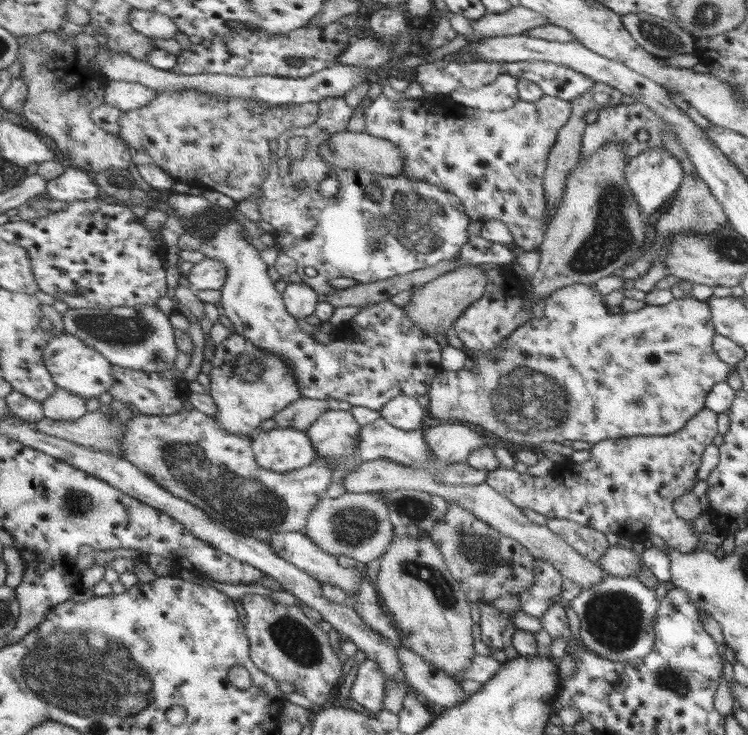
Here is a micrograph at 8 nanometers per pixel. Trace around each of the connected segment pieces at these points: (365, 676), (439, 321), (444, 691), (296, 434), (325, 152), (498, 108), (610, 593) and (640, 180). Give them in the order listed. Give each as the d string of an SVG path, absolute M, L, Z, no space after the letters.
M370 658L359 664L356 679L350 688L350 698L357 707L380 714L386 700L386 676L379 663Z
M462 265L432 282L416 288L413 291L411 302L404 307L409 310L413 321L423 328L423 332L446 335L446 330L455 326L456 321L464 312L487 294L489 286L489 274L484 268L479 268L478 265Z
M405 644L396 645L408 680L418 690L420 695L437 709L437 711L443 710L444 708L450 709L470 697L470 695L464 692L461 683L445 670L438 668L438 665L429 663L419 652L412 650Z
M295 428L261 430L253 438L260 465L275 472L288 473L307 468L319 458L315 442L307 431Z
M337 132L321 146L321 155L333 166L355 171L372 171L386 176L405 174L407 158L404 151L391 140L365 132Z
M512 73L503 74L494 84L482 88L464 86L451 97L464 106L492 113L508 111L522 101L519 78Z
M606 575L600 584L594 584L594 588L583 590L570 605L577 611L581 619L581 640L598 656L603 656L614 662L630 663L636 662L652 652L655 641L653 622L659 602L656 600L655 590L646 588L636 577L620 578Z
M664 147L651 148L651 150L629 159L624 172L628 188L631 188L635 201L645 216L654 214L668 200L672 200L686 177L682 165Z

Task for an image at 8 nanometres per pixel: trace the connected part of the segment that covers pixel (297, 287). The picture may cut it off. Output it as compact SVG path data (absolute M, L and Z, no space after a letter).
M290 282L283 297L289 311L302 321L304 321L306 316L315 314L318 305L321 303L318 292L314 290L312 285L309 285L306 282Z

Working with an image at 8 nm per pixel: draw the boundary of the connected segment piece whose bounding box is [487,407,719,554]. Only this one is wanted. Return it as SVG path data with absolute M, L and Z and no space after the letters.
M701 408L688 422L678 431L668 434L666 436L626 436L620 439L606 439L602 440L600 443L592 445L589 449L589 460L586 463L575 463L570 458L567 458L563 463L556 463L555 467L547 476L530 476L530 474L520 474L518 470L500 468L499 470L493 471L489 474L489 479L487 483L493 488L496 488L500 494L504 494L508 500L512 500L516 506L520 509L531 509L546 516L548 519L560 519L560 520L572 520L573 522L578 522L583 526L588 526L588 528L594 528L604 534L612 533L619 537L632 538L634 541L642 540L644 543L648 543L648 538L652 535L659 536L666 542L669 548L673 548L682 554L690 554L695 550L696 544L698 544L699 536L694 534L692 530L692 524L690 521L683 520L676 515L674 512L673 503L674 501L688 492L694 489L694 486L699 482L696 475L698 475L698 469L700 469L701 459L704 453L704 449L708 445L713 444L715 436L718 436L717 424L716 424L717 414L712 412L709 408Z

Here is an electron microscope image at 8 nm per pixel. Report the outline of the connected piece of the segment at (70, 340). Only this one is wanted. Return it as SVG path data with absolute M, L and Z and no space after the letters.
M64 331L62 336L48 343L44 357L47 367L55 376L56 384L83 396L86 399L109 393L115 383L113 373L115 364L95 348L88 346L84 340Z

